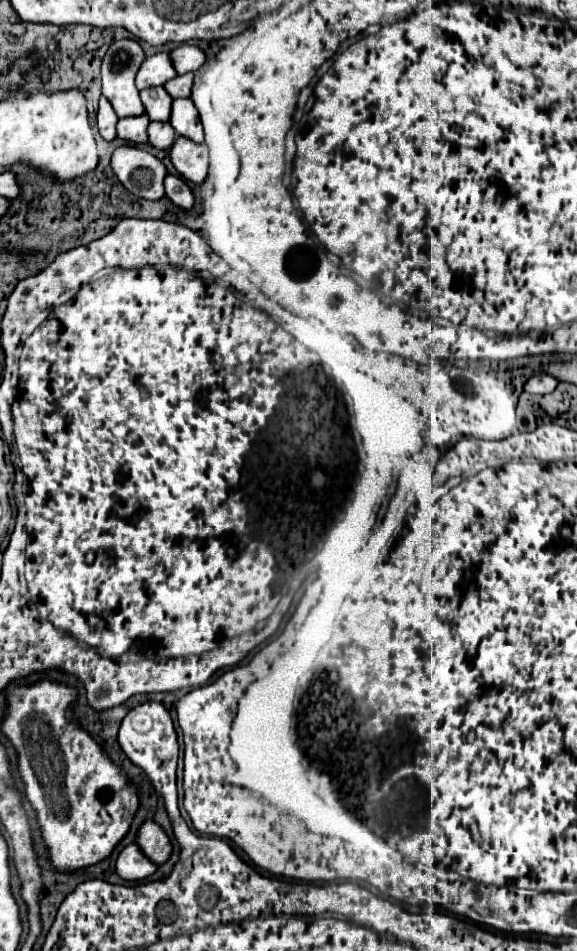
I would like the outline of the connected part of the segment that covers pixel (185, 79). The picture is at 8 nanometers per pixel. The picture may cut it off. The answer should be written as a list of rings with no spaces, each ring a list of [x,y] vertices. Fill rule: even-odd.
[[[193,72],[177,76],[165,84],[165,90],[171,98],[189,98],[191,96],[191,84],[193,84]]]

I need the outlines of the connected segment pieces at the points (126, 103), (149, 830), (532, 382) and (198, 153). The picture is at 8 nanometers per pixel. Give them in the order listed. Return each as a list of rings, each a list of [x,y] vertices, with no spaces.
[[[135,40],[113,42],[103,58],[103,96],[111,102],[119,118],[129,118],[145,112],[135,88],[135,74],[143,58],[145,54]]]
[[[145,822],[141,826],[139,836],[137,836],[137,844],[145,852],[145,856],[155,864],[167,862],[171,858],[171,852],[173,852],[169,836],[155,822]]]
[[[539,374],[539,376],[533,376],[525,382],[525,392],[531,392],[531,394],[549,394],[555,390],[557,386],[557,378],[549,376],[549,374]]]
[[[179,138],[169,150],[169,154],[173,166],[185,180],[193,184],[205,182],[207,168],[209,168],[209,152],[205,144],[195,144],[187,138]]]

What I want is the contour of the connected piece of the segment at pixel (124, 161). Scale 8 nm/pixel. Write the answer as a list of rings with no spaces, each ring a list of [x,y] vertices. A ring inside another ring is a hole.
[[[121,146],[111,158],[111,168],[119,182],[137,198],[161,200],[165,196],[163,178],[167,168],[153,154],[135,146]]]

